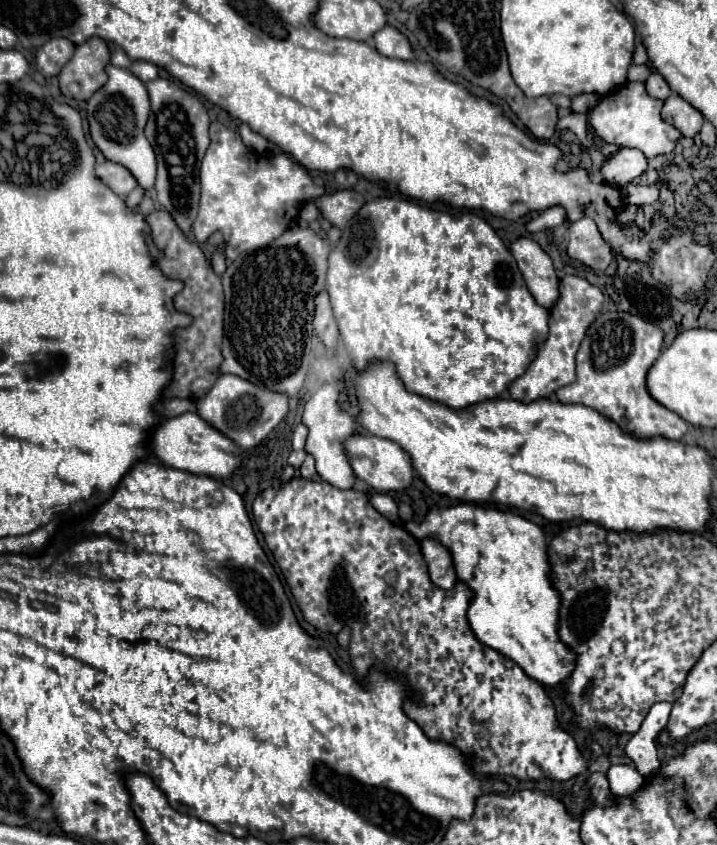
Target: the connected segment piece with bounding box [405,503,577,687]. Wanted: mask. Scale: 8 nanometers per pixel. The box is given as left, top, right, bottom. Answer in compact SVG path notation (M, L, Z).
M459 503L445 509L431 509L423 519L423 523L405 523L405 529L415 539L433 537L451 551L459 579L465 581L475 591L475 599L471 601L469 607L469 623L475 637L483 645L519 663L519 667L523 667L527 677L535 679L545 687L557 687L567 683L571 671L575 669L577 655L559 639L561 595L551 583L551 565L547 563L545 535L535 523L515 513L505 513L493 507Z

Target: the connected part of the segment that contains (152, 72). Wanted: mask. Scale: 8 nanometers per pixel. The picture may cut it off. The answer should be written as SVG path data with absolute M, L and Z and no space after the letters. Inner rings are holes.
M133 61L131 69L129 69L137 79L141 79L143 83L157 79L157 65L149 63L149 61Z

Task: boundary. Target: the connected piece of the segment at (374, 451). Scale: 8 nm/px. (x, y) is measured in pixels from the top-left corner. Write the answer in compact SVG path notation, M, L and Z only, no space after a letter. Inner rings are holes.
M353 435L345 443L351 467L355 475L365 481L371 489L377 493L387 493L387 491L401 491L407 489L413 483L413 465L411 457L405 449L401 449L395 441L375 437L375 435Z

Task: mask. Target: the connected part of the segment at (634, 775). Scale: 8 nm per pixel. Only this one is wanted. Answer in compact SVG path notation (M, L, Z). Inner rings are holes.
M611 765L607 771L607 781L611 787L611 793L617 797L629 797L633 795L641 785L643 785L643 777L639 775L639 771L633 765Z

